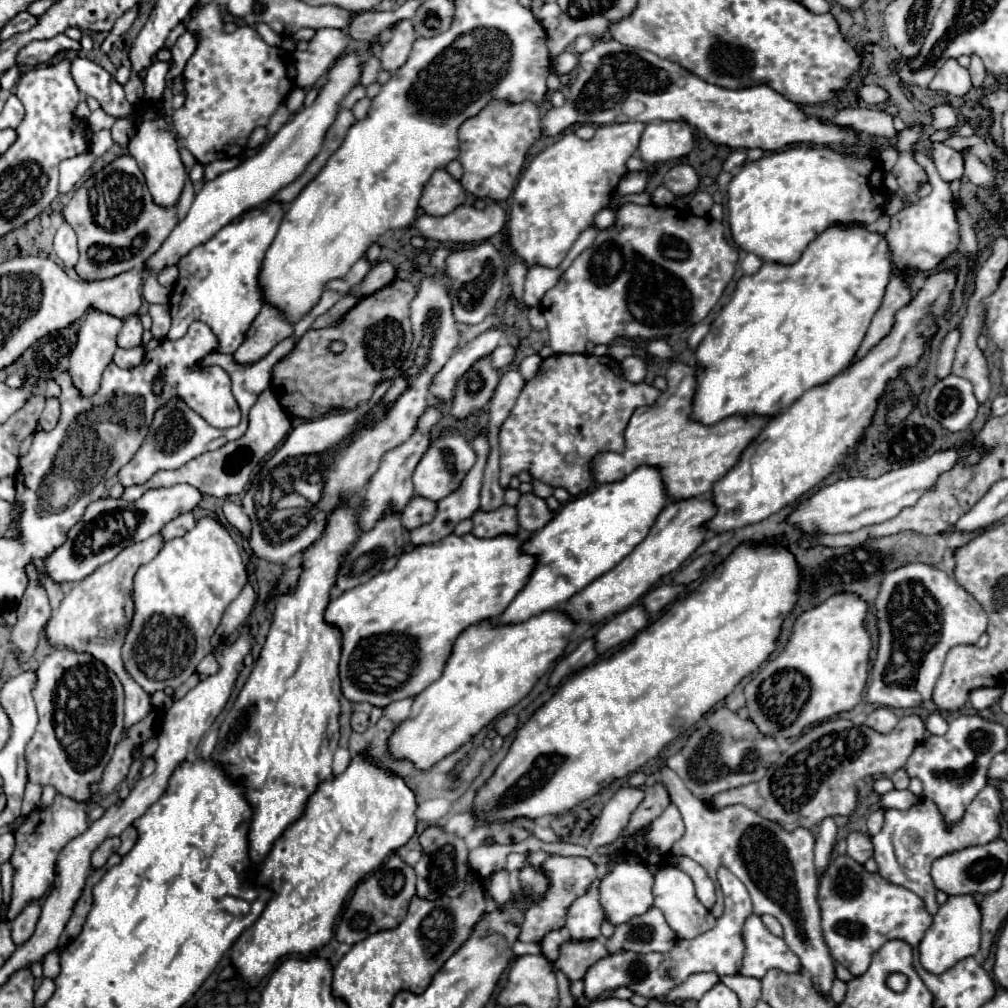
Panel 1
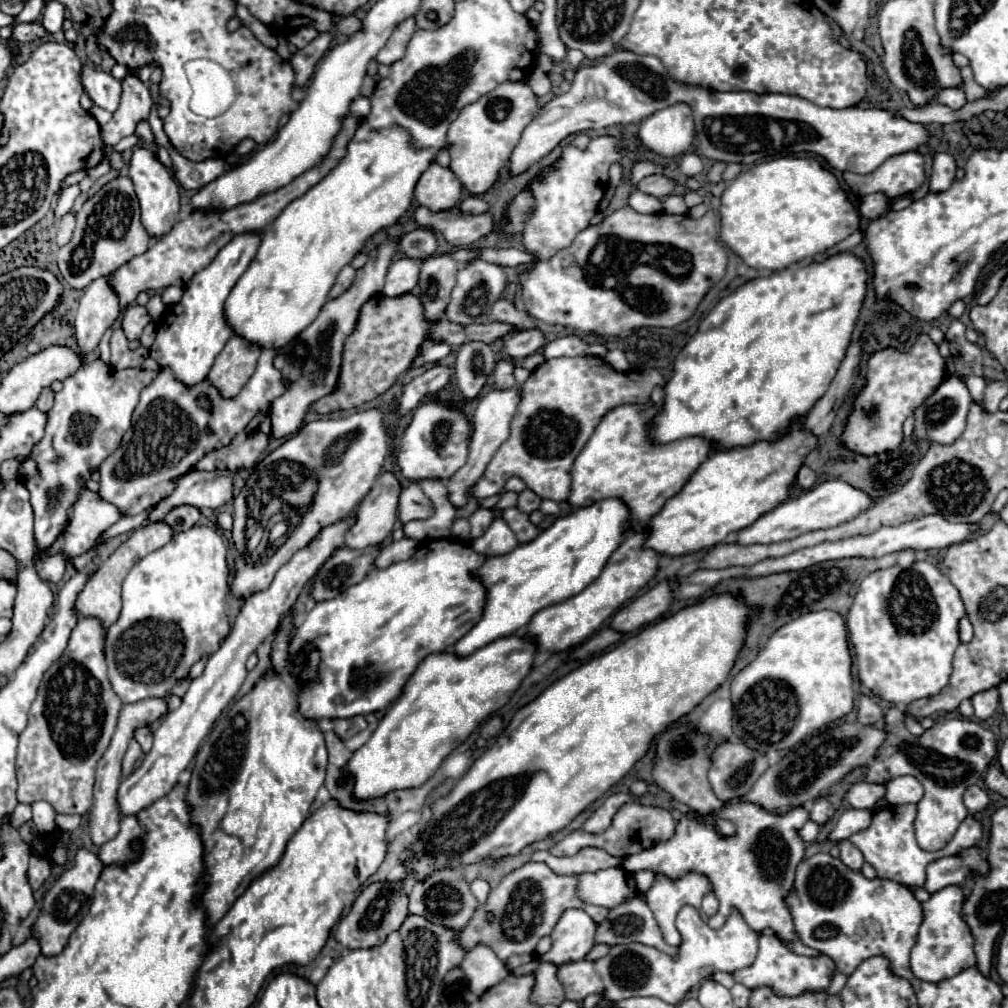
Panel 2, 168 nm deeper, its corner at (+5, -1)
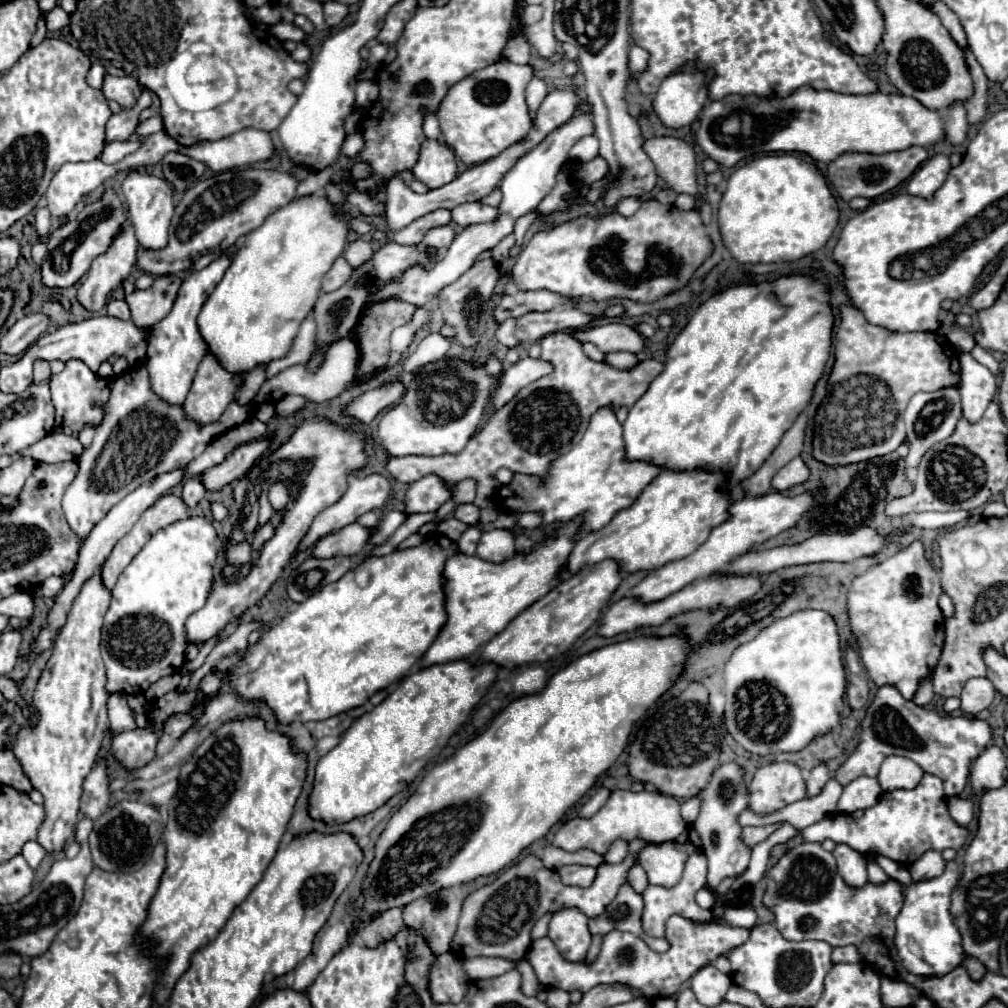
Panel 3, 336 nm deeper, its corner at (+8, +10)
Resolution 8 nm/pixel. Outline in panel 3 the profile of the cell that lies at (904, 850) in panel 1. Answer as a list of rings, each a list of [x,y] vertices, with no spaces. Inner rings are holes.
[[[924,774],[912,790],[892,790],[884,792],[876,806],[868,808],[862,818],[852,818],[850,814],[830,814],[824,820],[800,830],[804,842],[824,842],[834,840],[836,844],[846,844],[856,852],[880,852],[882,856],[898,862],[912,864],[926,850],[946,850],[962,848],[968,836],[966,828],[960,828],[948,814],[942,780]]]

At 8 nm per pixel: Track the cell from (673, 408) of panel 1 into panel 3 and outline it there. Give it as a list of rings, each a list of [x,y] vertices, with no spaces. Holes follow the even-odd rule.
[[[600,408],[590,418],[590,424],[588,424],[584,438],[568,454],[562,454],[556,460],[552,460],[544,478],[514,474],[514,478],[508,484],[498,488],[496,498],[498,498],[498,506],[502,502],[504,510],[508,510],[508,512],[536,512],[536,514],[540,514],[542,516],[540,528],[546,528],[546,524],[568,524],[576,516],[580,516],[582,524],[578,528],[578,536],[582,536],[582,534],[600,530],[602,526],[606,526],[612,520],[612,516],[616,512],[620,512],[622,508],[628,508],[638,498],[638,492],[642,492],[642,488],[646,488],[646,484],[650,484],[650,480],[654,476],[658,476],[658,472],[660,472],[658,466],[652,466],[646,462],[628,462],[624,458],[622,424],[616,420],[612,408]]]

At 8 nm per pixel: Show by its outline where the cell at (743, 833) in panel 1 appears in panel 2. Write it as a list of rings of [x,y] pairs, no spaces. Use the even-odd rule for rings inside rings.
[[[727,803],[719,815],[707,813],[691,817],[689,813],[683,813],[671,839],[625,857],[621,867],[629,873],[649,869],[653,873],[669,875],[671,879],[683,877],[689,871],[703,873],[719,899],[719,911],[709,919],[709,927],[719,929],[735,907],[757,933],[771,927],[781,941],[793,943],[797,941],[797,933],[787,897],[793,891],[797,865],[805,857],[805,841],[799,837],[799,829],[807,819],[809,813],[805,807],[795,807],[787,815],[771,815],[753,803]],[[717,817],[731,821],[735,825],[735,835],[717,833]]]

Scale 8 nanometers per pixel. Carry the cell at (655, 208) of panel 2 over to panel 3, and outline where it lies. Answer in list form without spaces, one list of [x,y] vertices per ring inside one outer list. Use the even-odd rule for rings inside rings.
[[[626,198],[626,200],[620,200],[620,204],[618,204],[618,212],[622,214],[622,216],[632,216],[638,208],[640,208],[640,198]]]

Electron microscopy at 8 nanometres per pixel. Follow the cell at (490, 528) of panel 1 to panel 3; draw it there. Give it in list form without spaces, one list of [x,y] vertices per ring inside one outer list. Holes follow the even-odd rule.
[[[492,530],[492,532],[484,532],[478,544],[478,552],[476,556],[486,560],[486,562],[494,562],[494,564],[502,564],[506,560],[510,560],[516,554],[514,548],[514,536],[508,530]]]

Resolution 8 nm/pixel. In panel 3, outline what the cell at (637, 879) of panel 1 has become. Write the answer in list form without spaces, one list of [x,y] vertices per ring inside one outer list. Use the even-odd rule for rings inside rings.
[[[562,866],[556,872],[558,872],[562,884],[582,886],[582,888],[588,888],[596,876],[596,868],[592,868],[592,866]]]

